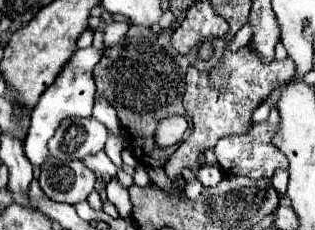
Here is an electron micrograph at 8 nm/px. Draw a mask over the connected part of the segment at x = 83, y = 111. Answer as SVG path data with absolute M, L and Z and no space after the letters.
M64 66L64 70L60 72L60 78L54 80L54 84L40 96L40 102L34 106L32 110L32 124L26 136L26 156L30 158L32 164L42 166L46 162L46 158L50 156L48 150L48 140L54 136L56 128L60 126L60 120L64 118L72 118L72 116L90 116L92 114L92 104L94 104L94 80L92 74L86 74L82 70L74 70L72 66Z

